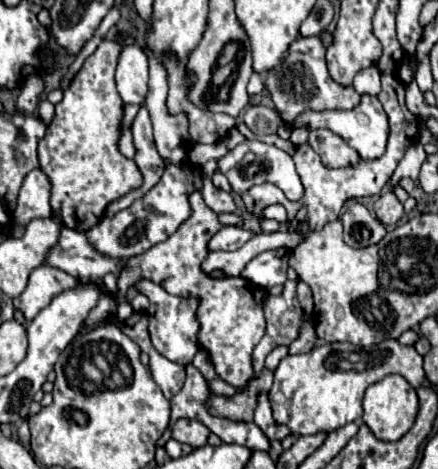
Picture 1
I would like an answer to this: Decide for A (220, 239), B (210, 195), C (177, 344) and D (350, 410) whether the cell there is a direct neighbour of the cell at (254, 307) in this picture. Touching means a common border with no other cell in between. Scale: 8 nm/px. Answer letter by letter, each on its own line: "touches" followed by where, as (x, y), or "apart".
A: touches (212, 236)
B: touches (206, 204)
C: touches (178, 296)
D: touches (272, 382)

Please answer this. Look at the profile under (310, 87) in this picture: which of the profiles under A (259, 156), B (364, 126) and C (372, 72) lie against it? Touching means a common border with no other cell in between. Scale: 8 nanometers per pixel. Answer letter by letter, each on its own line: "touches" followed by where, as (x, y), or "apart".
A: apart
B: touches (327, 109)
C: touches (355, 89)

